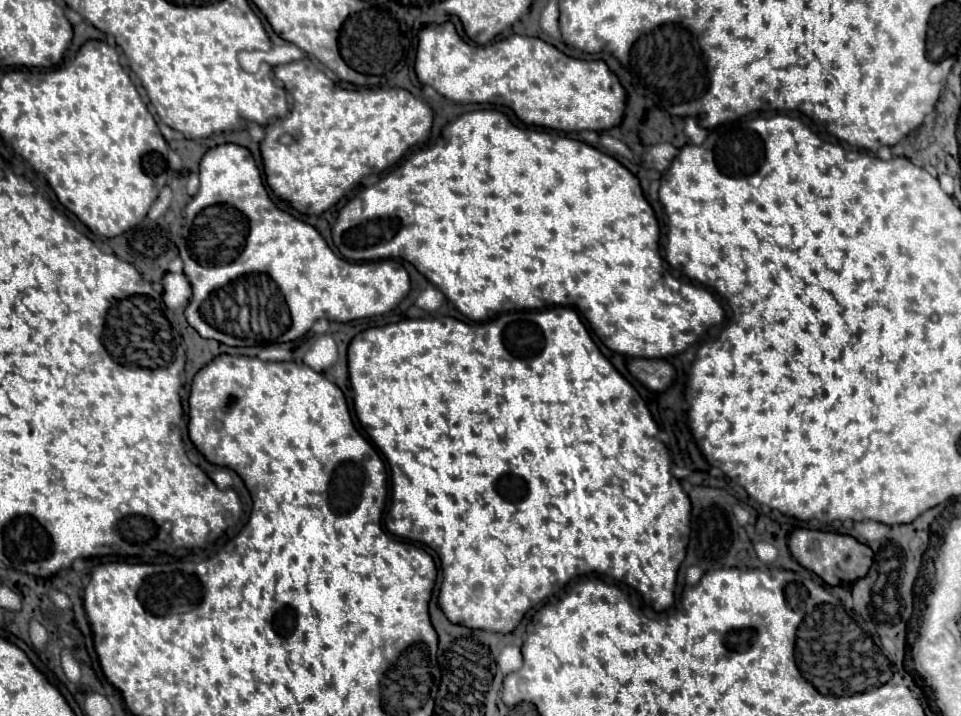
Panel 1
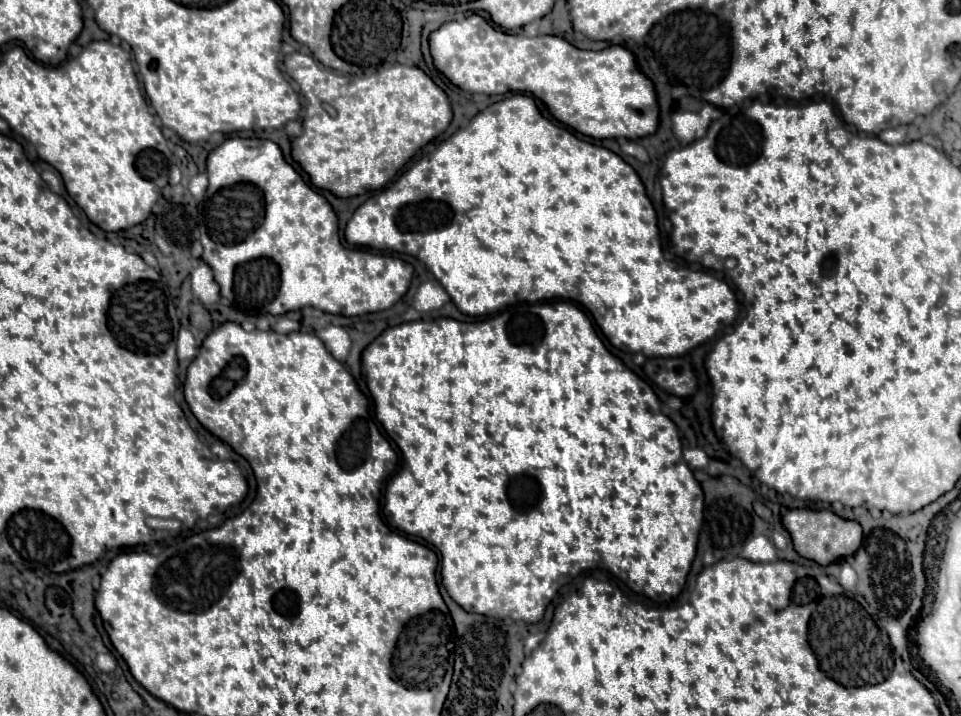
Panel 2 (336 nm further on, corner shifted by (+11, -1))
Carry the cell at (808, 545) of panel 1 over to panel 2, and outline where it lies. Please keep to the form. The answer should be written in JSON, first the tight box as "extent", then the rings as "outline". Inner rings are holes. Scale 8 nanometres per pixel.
{"extent":[782,509,862,565],"outline":[[[792,509],[782,517],[782,525],[790,533],[796,553],[816,561],[818,565],[830,565],[838,559],[850,557],[860,549],[860,543],[862,543],[862,527],[856,521],[846,521],[834,515],[832,511]]]}

